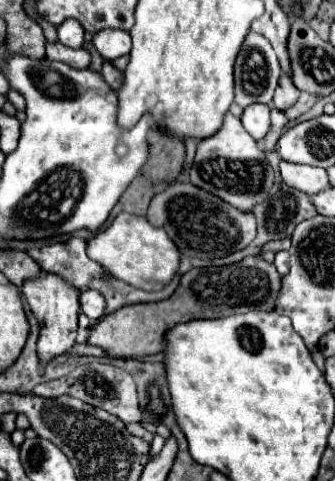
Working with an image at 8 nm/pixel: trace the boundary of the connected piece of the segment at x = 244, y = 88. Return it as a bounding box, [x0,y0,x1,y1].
[235,33,281,107]

